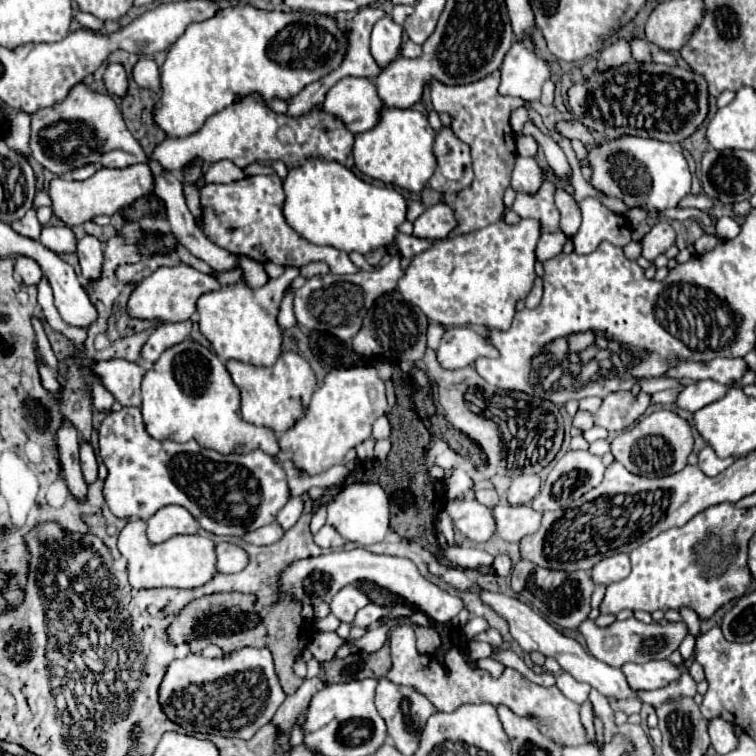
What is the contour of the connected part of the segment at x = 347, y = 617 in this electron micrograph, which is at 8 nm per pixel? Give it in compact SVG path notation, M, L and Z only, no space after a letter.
M346 586L342 588L334 600L330 602L330 610L332 614L340 620L340 622L348 622L352 624L354 622L354 616L360 608L364 608L370 600L366 598L364 592L360 592L356 586Z

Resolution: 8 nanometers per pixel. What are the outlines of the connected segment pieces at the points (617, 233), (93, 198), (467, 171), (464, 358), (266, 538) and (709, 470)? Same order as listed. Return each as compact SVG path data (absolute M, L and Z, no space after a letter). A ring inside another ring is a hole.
M586 198L580 202L582 208L582 226L572 238L576 254L590 254L598 248L600 242L608 240L614 246L626 246L630 236L630 224L624 216L618 216L604 208L598 200Z
M146 164L140 166L128 166L128 168L100 168L94 176L88 180L64 180L54 178L48 186L48 196L52 200L52 212L54 216L66 224L66 226L78 226L88 222L94 216L108 214L130 206L136 198L152 192L152 174Z
M452 128L438 130L433 151L437 158L436 170L428 180L428 186L436 192L460 192L474 180L470 146L464 144Z
M458 326L458 328L448 328L438 352L438 362L448 368L464 368L466 364L474 364L480 356L486 358L496 358L500 352L490 344L486 334L478 334L476 330L468 326Z
M272 522L260 530L254 530L252 534L246 534L244 540L256 546L270 546L274 542L278 542L284 536L284 528L278 522Z
M710 446L702 448L702 452L698 454L698 466L707 476L714 477L718 475L732 465L732 462L734 462L732 456L728 456L728 458L718 458L716 452L714 452Z

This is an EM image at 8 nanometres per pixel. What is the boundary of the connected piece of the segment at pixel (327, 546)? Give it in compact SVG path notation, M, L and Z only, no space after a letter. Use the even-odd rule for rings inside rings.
M322 526L320 530L318 530L318 534L314 536L314 540L316 540L316 544L320 546L320 548L324 548L324 550L336 550L336 548L342 548L344 546L344 538L332 528L332 526Z

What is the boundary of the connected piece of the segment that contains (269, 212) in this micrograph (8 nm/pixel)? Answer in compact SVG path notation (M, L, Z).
M246 176L232 184L204 184L200 188L202 220L196 224L208 240L226 248L232 254L248 256L260 264L274 262L278 266L306 266L310 262L326 262L332 274L354 274L358 268L350 262L346 252L334 246L316 246L298 236L284 218L284 188L282 180L272 176Z

